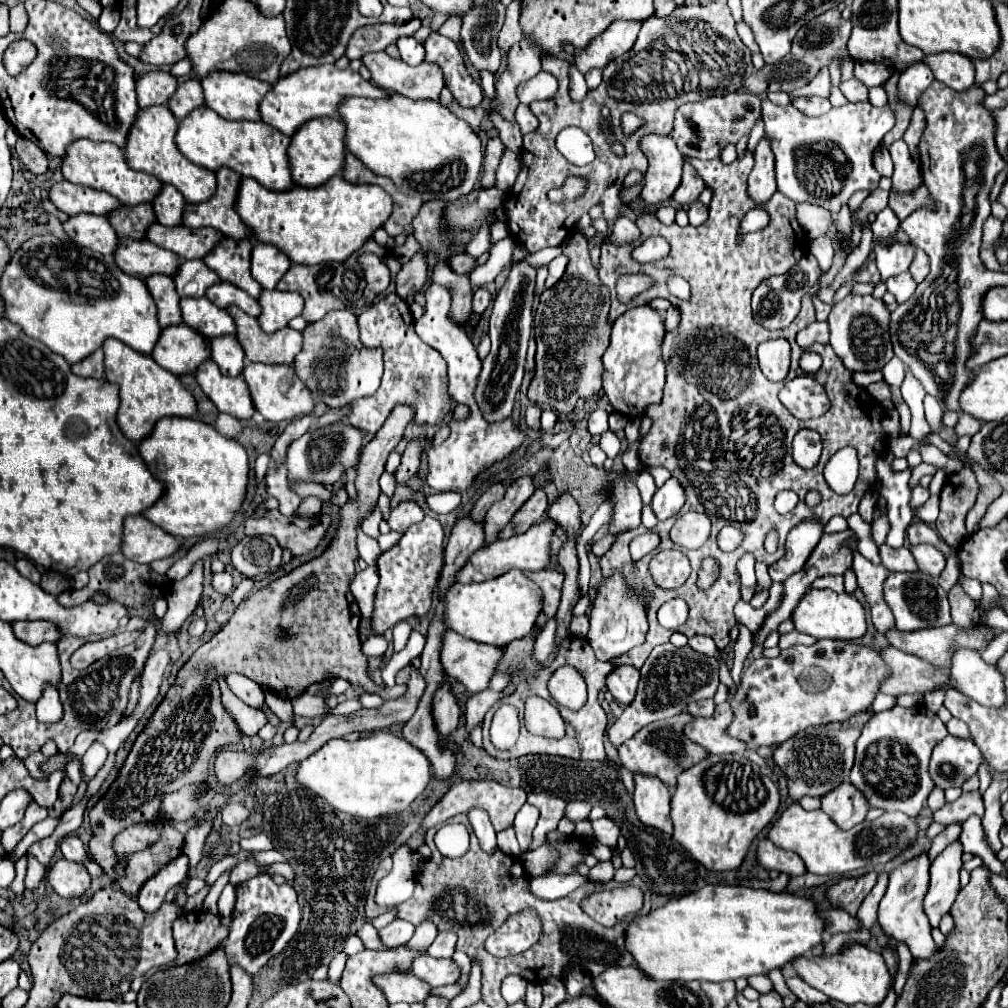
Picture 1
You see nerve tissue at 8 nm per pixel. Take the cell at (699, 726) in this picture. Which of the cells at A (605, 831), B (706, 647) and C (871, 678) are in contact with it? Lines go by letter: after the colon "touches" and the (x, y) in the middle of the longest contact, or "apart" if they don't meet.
A: apart
B: apart
C: touches (730, 723)

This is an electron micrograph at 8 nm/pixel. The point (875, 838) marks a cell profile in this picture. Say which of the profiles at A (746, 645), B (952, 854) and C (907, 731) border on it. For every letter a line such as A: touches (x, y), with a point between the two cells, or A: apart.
A: apart
B: apart
C: touches (899, 811)

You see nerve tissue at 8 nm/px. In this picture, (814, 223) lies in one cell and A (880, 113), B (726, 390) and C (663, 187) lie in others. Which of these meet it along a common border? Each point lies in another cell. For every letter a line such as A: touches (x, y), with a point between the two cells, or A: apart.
A: touches (817, 205)
B: touches (797, 220)
C: apart

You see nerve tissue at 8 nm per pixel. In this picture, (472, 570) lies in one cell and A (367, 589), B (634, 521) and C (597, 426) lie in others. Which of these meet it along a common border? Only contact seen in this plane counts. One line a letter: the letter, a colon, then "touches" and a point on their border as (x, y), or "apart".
A: apart
B: apart
C: apart

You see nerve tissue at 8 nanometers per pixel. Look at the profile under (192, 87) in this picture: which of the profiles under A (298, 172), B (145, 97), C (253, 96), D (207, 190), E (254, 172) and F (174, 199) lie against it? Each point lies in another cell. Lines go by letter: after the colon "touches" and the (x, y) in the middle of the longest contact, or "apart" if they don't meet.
A: apart
B: touches (171, 94)
C: touches (202, 90)
D: touches (171, 112)
E: touches (191, 112)
F: apart

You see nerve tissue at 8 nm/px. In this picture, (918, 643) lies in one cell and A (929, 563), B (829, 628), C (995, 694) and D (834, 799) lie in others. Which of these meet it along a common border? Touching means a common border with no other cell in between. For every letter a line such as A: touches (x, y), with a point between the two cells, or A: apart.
A: apart
B: apart
C: touches (959, 648)
D: apart

